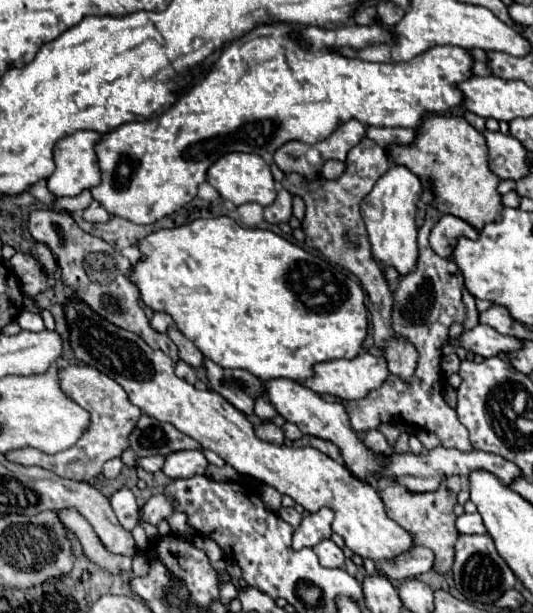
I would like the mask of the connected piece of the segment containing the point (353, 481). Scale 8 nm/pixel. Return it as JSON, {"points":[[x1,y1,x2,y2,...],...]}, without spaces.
{"points":[[75,295,67,297,65,319,75,359,115,379,125,389,129,401,143,409,143,413,175,425,181,433,199,441,203,449,215,451,237,473,275,487,279,493,289,495,295,503,303,505,309,513,315,513,321,507,333,509,333,533,339,533,355,555,377,563,385,559,391,561,403,551,411,551,415,547,413,535,387,517,377,487,369,481,357,479,347,465,333,461,313,447,287,447,261,441,249,419,227,403,227,399,209,389,199,391,185,379,179,379,173,373,173,361,161,349,155,351,139,335,101,319]]}

